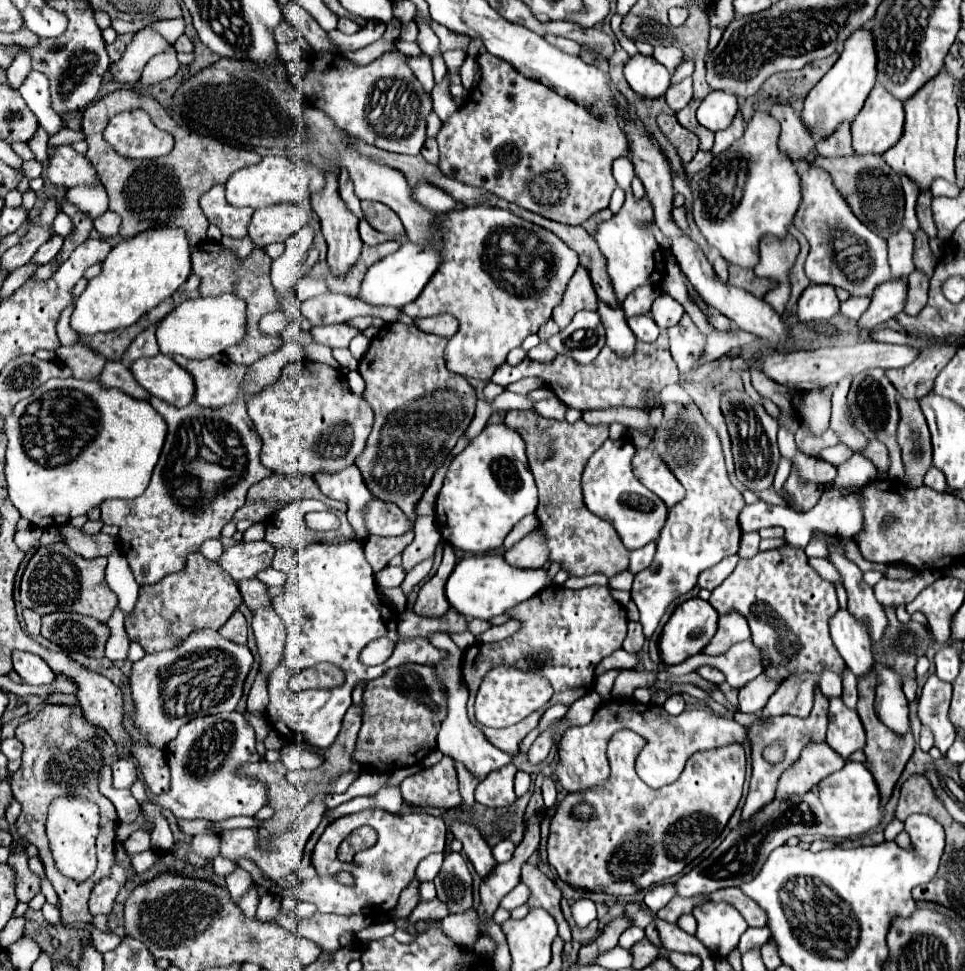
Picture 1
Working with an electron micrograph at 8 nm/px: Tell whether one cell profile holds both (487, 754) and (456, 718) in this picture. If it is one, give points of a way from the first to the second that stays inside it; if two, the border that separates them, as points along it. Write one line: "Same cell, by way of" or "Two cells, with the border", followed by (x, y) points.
Same cell, by way of (468, 737)

